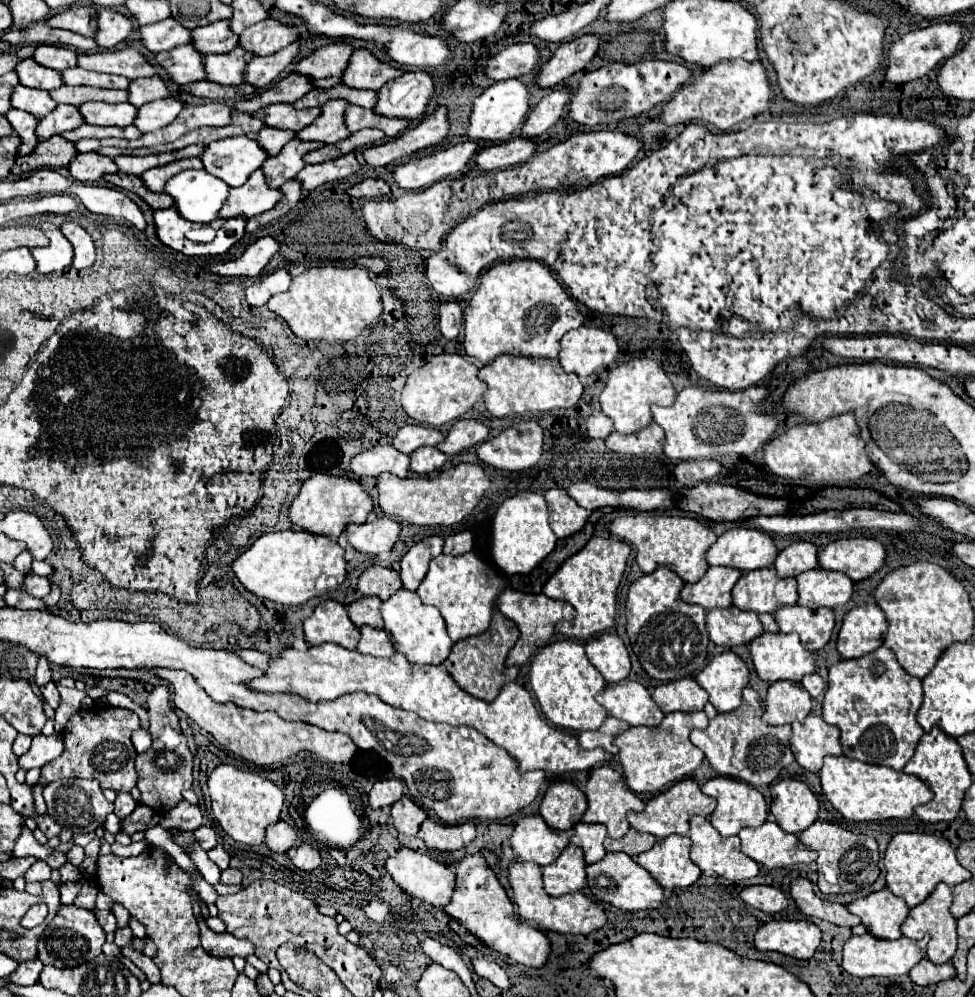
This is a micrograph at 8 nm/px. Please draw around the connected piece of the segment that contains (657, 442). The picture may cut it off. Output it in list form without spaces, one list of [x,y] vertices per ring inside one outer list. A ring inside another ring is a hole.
[[[652,423],[646,429],[642,429],[640,433],[632,433],[632,435],[622,435],[622,433],[614,431],[606,439],[608,449],[612,449],[616,453],[626,453],[631,457],[640,457],[644,453],[650,453],[650,455],[662,453],[664,455],[664,443],[666,443],[666,431],[658,423]]]

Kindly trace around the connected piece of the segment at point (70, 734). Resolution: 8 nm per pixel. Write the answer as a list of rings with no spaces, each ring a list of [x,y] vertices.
[[[92,705],[90,709],[76,711],[66,723],[64,737],[64,753],[56,757],[52,763],[42,767],[40,783],[50,783],[58,779],[98,779],[102,789],[112,789],[116,793],[130,791],[136,787],[138,775],[134,769],[136,749],[130,741],[134,729],[140,727],[140,719],[136,713],[128,709],[118,709],[110,705]]]

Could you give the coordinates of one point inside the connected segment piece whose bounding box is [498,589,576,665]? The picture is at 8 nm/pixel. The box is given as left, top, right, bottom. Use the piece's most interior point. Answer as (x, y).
(535, 615)

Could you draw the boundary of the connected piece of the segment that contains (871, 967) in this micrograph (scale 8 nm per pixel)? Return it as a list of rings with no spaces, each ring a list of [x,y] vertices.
[[[870,933],[856,937],[852,935],[846,945],[844,945],[844,961],[842,967],[854,975],[854,977],[894,977],[894,975],[906,975],[910,973],[910,969],[926,957],[926,949],[922,943],[908,939],[908,937],[900,937],[896,941],[886,941],[886,939],[878,939]]]

